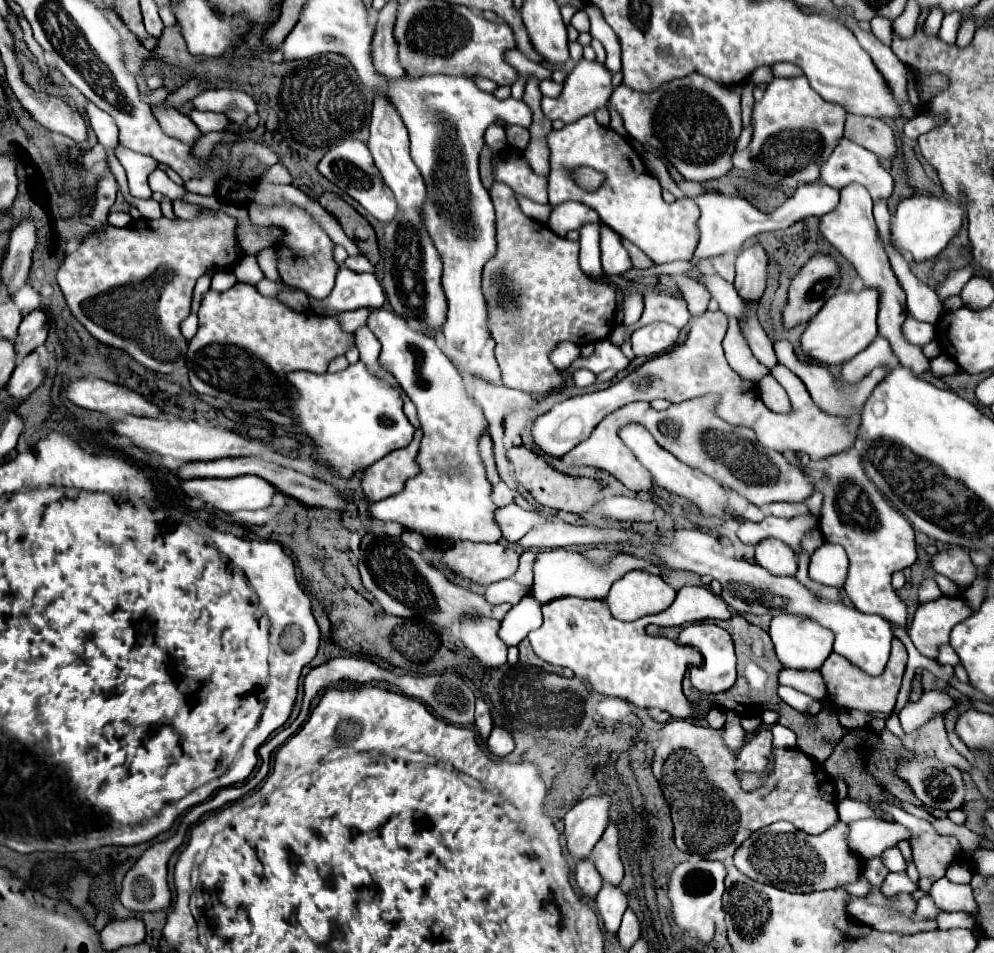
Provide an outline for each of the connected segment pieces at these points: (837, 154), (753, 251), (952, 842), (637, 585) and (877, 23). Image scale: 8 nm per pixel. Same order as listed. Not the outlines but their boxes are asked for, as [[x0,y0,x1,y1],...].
[[819,138,893,202],[735,242,767,300],[879,804,961,880],[605,570,675,620],[871,18,891,44]]

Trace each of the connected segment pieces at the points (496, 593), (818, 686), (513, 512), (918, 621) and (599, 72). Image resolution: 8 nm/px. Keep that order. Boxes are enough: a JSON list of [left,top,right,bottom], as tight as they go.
[[485,578,533,604],[779,670,827,700],[495,504,547,542],[909,596,973,660],[541,58,613,124]]

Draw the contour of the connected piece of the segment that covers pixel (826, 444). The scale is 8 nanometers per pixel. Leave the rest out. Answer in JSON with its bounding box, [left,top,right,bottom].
[533,312,851,460]

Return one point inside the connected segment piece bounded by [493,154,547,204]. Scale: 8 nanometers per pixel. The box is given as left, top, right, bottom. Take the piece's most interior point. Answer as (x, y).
(517, 173)

